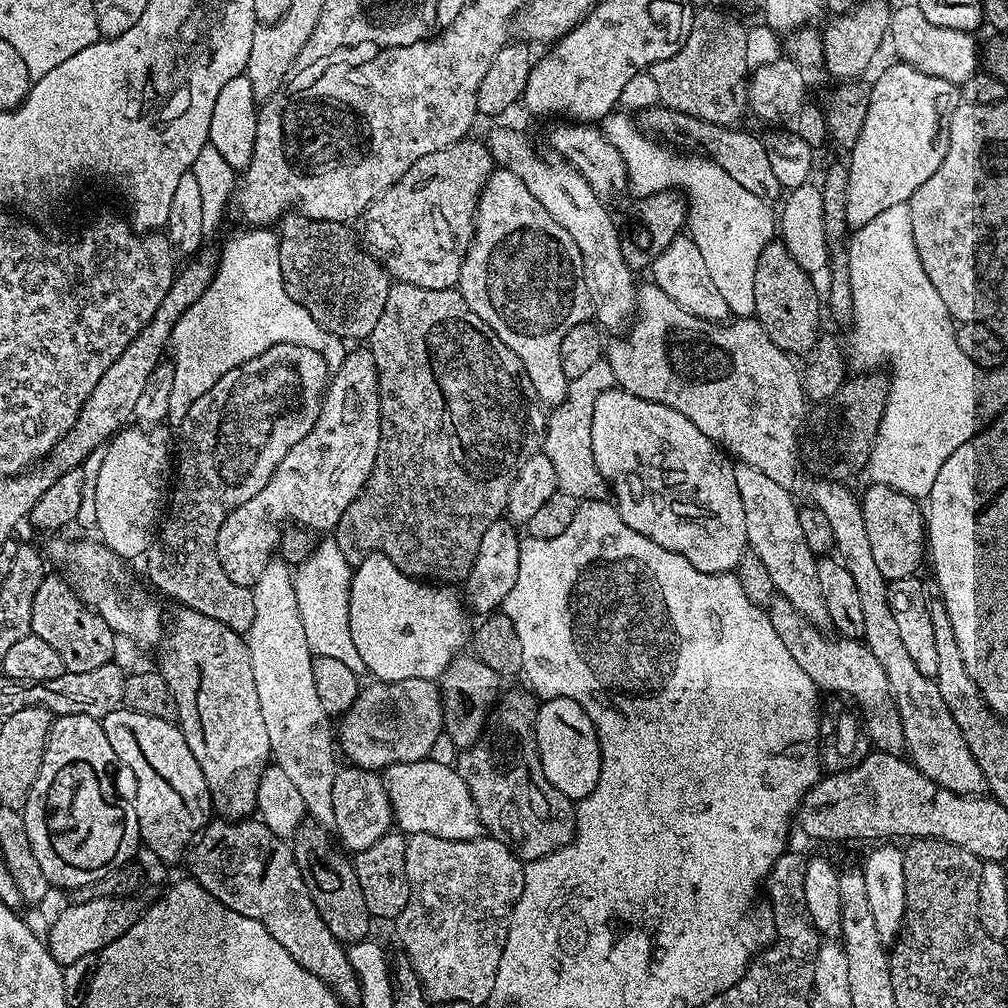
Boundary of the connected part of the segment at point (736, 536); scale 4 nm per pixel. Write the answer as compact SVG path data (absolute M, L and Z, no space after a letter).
M613 386L600 392L592 407L590 446L604 483L610 486L616 512L630 530L638 530L650 542L658 542L665 552L686 558L686 562L703 572L732 572L740 565L748 548L748 535L733 461L686 414Z

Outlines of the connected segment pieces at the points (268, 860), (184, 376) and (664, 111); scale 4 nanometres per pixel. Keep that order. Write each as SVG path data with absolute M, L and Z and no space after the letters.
M216 818L201 831L198 839L191 845L187 857L191 879L197 880L204 889L218 902L222 902L230 910L242 914L246 918L254 918L254 922L262 922L266 930L278 941L310 974L314 974L324 985L332 989L340 999L341 1005L354 1006L360 1004L360 981L356 979L354 966L350 966L350 958L345 945L330 934L326 922L322 922L322 914L318 914L318 906L314 906L314 898L310 898L310 890L302 878L302 870L298 870L298 862L292 853L292 845L287 839L274 834L265 824L256 818L245 818L238 821Z
M244 230L241 236L236 236L221 251L216 265L216 277L210 282L208 289L178 318L172 331L170 341L170 363L174 368L173 392L170 394L169 410L173 417L183 418L190 406L218 378L222 378L230 370L258 358L266 350L279 344L306 346L310 350L321 352L324 360L330 366L339 366L346 355L346 344L343 339L334 338L324 331L303 306L290 295L282 278L280 265L280 238L272 230Z
M663 106L648 108L645 112L639 113L638 123L643 131L672 146L676 146L680 136L685 136L690 143L700 147L697 149L707 153L715 164L722 166L722 170L726 170L726 174L730 174L730 178L734 178L738 186L750 190L752 194L767 202L781 199L782 189L778 177L770 166L770 157L766 154L766 146L759 135L751 136L748 132L739 132L739 127L736 126L707 124L704 120L696 120L693 116L673 112L672 109Z

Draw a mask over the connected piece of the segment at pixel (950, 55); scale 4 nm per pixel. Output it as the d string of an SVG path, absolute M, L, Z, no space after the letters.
M914 2L891 11L889 17L889 35L888 40L892 48L896 52L895 56L901 63L906 63L912 68L922 70L924 74L930 74L931 77L940 77L944 81L949 81L951 84L962 86L969 82L980 68L980 46L975 42L973 33L949 30L946 27L935 26L932 22L927 21L920 7Z

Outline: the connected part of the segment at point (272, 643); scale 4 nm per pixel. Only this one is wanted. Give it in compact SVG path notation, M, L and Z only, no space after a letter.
M273 558L251 589L254 622L246 639L262 718L270 737L272 760L275 767L281 768L294 781L294 786L298 786L305 813L322 827L335 829L338 824L334 814L338 744L334 739L333 717L322 710L318 690L314 687L313 655L306 642L306 630L302 630L302 614L298 614L293 569L283 559Z

